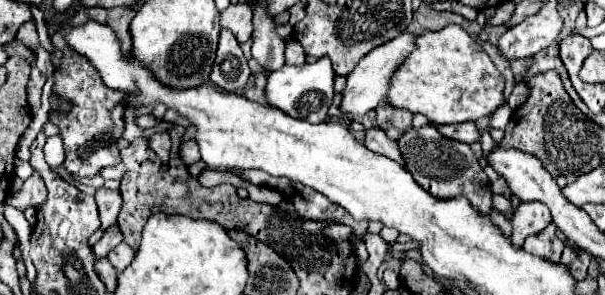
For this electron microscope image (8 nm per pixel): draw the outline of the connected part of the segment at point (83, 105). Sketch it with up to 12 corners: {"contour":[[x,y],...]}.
{"contour":[[60,34],[50,112],[64,168],[94,176],[120,164],[124,94],[104,88]]}

